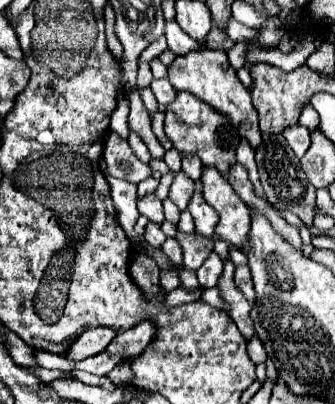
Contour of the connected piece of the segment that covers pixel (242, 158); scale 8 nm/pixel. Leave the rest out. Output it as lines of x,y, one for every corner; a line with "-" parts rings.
241,140
239,146
237,146
237,162
239,162
241,166
245,166
245,170
249,172
249,180
251,180
251,184
253,184
255,194
261,196
261,198
266,198
265,192
263,192
263,188
261,188
261,184
259,184
259,176
257,176
255,152
253,152
253,148
249,146
247,140

